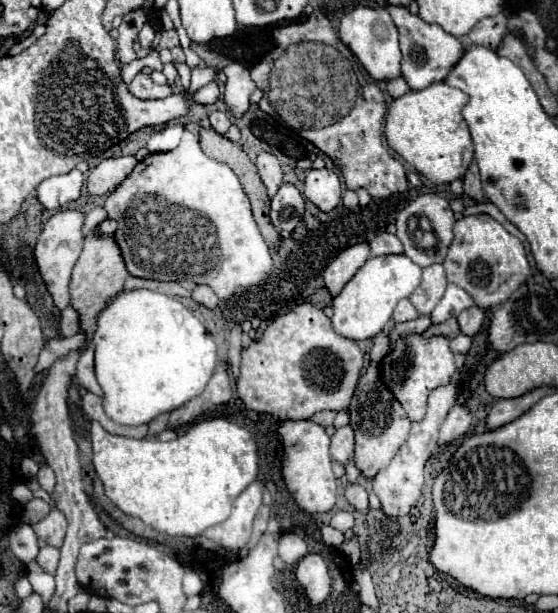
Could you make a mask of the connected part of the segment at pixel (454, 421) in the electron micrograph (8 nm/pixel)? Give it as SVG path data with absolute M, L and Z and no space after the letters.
M455 404L451 408L451 412L447 414L441 430L439 430L439 438L437 438L437 444L439 446L447 446L447 444L453 444L457 438L465 436L471 428L471 414L465 406L459 406Z

